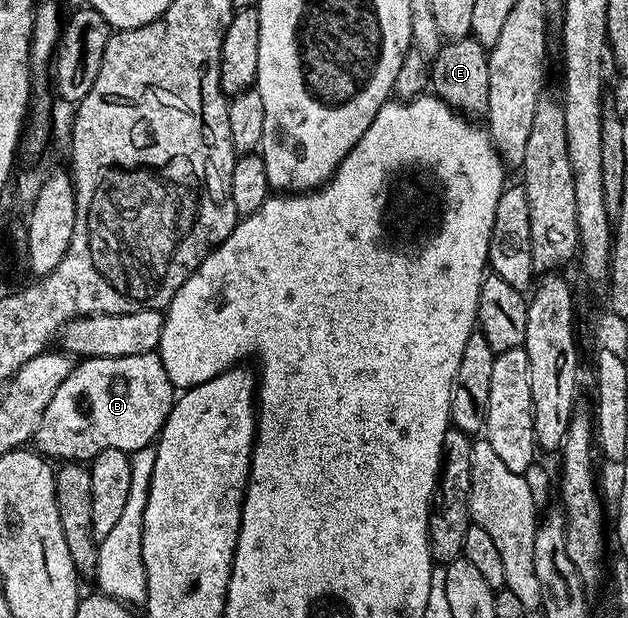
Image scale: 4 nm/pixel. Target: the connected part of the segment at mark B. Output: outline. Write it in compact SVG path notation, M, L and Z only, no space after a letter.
M156 351L126 357L81 358L58 389L54 389L36 429L35 450L52 461L91 461L102 449L122 449L131 453L153 446L173 402L174 388Z

